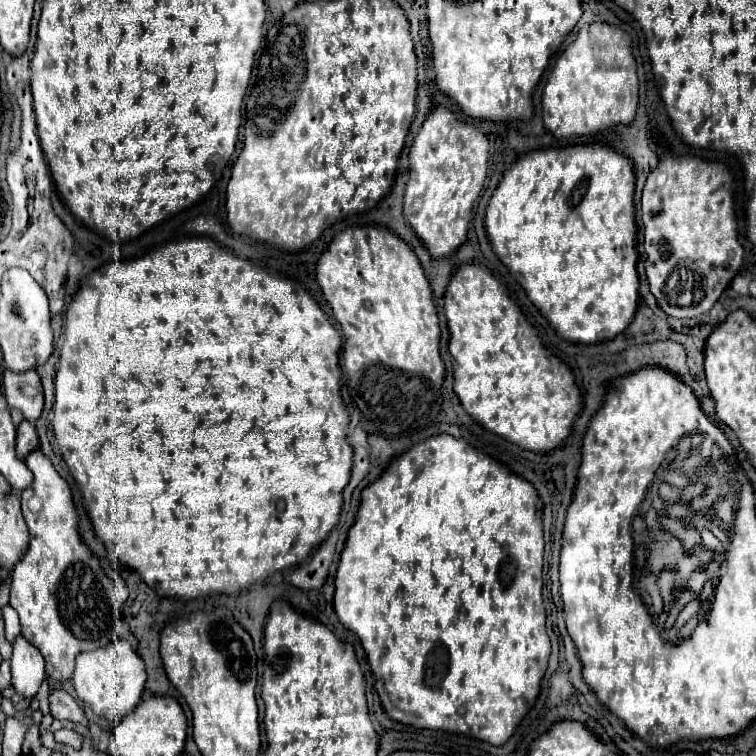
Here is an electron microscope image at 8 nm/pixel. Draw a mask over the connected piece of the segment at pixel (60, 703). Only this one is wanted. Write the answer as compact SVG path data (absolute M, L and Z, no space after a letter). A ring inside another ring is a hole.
M56 687L56 689L50 691L50 711L52 711L52 717L56 717L56 719L66 719L66 721L72 721L72 723L88 725L88 719L84 715L84 711L60 687Z

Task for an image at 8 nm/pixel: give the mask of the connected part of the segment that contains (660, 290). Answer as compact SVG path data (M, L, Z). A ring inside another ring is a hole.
M664 157L648 175L642 191L642 221L646 247L646 275L650 291L660 309L670 317L698 317L712 309L724 289L738 273L744 249L738 241L738 221L734 211L734 175L722 161L700 157Z

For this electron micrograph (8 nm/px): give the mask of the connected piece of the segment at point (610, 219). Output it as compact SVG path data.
M582 143L582 145L567 145L564 147L548 147L530 151L522 155L512 167L504 173L500 185L496 187L488 207L486 207L486 231L492 241L492 249L500 257L504 265L508 265L510 273L516 277L516 281L526 289L530 301L542 311L542 315L550 321L554 331L572 343L602 343L608 339L614 339L618 333L622 333L638 307L638 251L636 251L636 223L634 223L634 187L636 187L636 175L632 161L616 151L614 147L606 143Z

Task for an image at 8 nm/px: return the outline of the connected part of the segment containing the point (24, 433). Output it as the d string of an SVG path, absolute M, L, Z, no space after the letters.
M22 421L18 425L18 433L16 433L16 457L24 459L34 449L38 449L36 429L28 421Z

